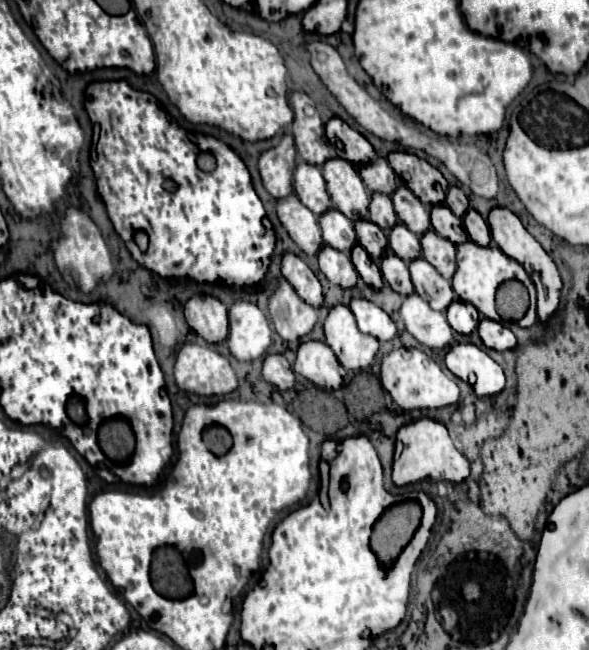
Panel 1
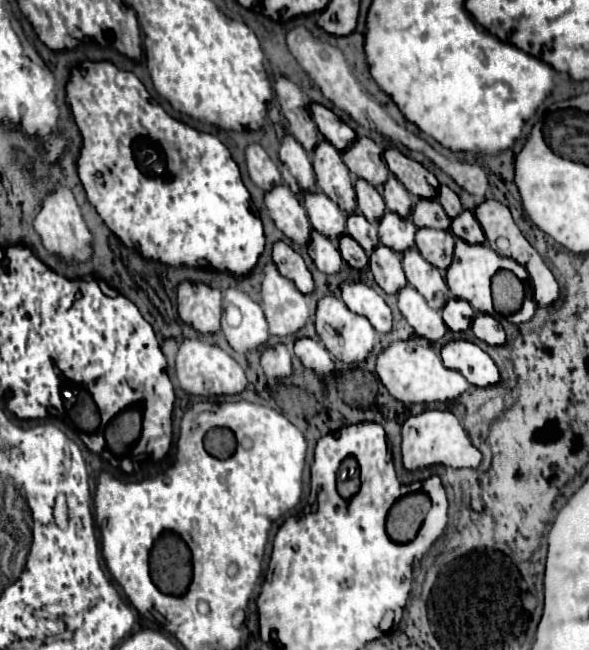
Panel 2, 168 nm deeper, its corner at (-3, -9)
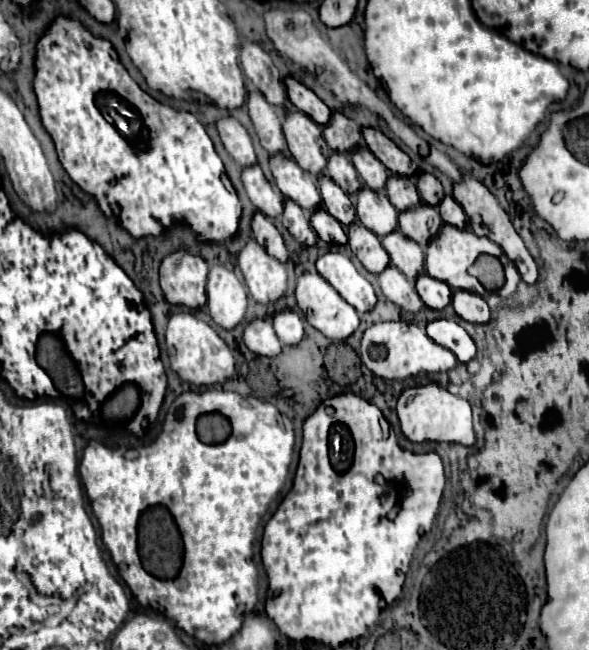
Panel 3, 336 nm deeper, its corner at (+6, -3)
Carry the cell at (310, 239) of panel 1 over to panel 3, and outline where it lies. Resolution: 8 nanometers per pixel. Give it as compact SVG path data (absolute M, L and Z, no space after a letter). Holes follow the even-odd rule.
M259 165L243 167L241 169L241 181L245 185L245 191L251 199L251 203L267 217L277 217L283 213L283 197L273 191L269 181L265 179Z

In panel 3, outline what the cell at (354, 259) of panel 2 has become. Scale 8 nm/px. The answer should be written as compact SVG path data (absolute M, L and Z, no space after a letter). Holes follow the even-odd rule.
M323 207L311 213L311 227L315 229L317 237L329 245L345 245L347 243L347 233L343 225L333 219Z

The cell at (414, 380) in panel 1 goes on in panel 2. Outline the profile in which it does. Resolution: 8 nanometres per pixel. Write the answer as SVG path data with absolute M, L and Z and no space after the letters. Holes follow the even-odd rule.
M411 337L408 341L392 343L384 353L378 355L378 361L376 361L378 379L388 389L388 393L400 403L404 405L450 403L470 387L470 383L464 379L462 373L446 369L442 365L440 352L434 350L433 344L429 342L429 347L422 347L415 337Z

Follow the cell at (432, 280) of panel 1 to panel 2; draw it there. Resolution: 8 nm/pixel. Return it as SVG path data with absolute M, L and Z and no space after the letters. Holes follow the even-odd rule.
M416 247L402 255L402 265L408 285L414 287L432 309L442 309L450 299L450 289L446 289L446 279L442 271L424 261Z

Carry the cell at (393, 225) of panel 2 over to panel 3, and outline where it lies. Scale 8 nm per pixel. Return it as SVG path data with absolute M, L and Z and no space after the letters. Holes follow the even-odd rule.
M361 185L355 209L361 225L371 229L379 237L385 237L387 233L397 229L399 211L389 203L389 197L383 191L373 191L367 185Z

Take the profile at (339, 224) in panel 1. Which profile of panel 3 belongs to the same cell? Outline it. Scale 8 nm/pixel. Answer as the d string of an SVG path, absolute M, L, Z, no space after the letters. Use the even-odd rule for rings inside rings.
M269 155L269 167L279 191L285 197L293 199L309 213L321 207L317 177L303 171L289 155Z

